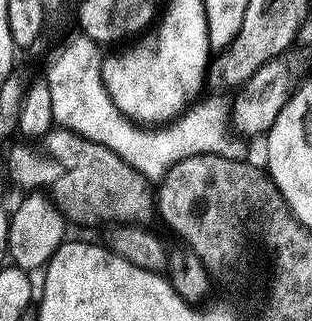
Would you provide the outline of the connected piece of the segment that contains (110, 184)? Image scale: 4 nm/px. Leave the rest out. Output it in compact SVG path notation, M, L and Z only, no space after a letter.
M54 129L43 140L45 151L61 166L61 176L57 179L56 200L65 213L65 218L73 223L113 223L112 225L149 225L155 219L155 187L145 179L123 157L119 157L111 149L99 145L95 141L76 135L73 131Z

